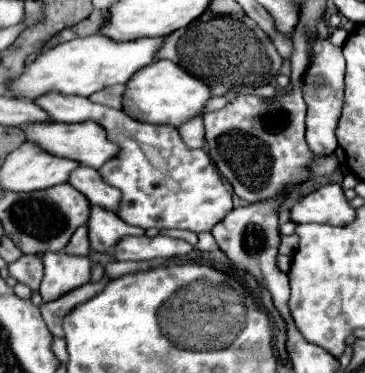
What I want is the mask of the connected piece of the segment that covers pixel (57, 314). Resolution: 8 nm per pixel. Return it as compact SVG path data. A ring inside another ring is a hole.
M104 276L102 282L98 282L98 284L88 282L88 284L84 284L84 286L74 288L74 292L68 292L66 296L60 296L58 300L52 300L52 302L42 304L42 306L40 306L40 312L42 312L42 318L44 318L46 324L48 324L48 330L50 330L54 336L64 336L64 332L62 332L62 318L64 318L74 306L78 306L78 304L86 302L88 298L92 298L94 294L98 294L98 292L106 286L106 282L108 282L108 278Z

